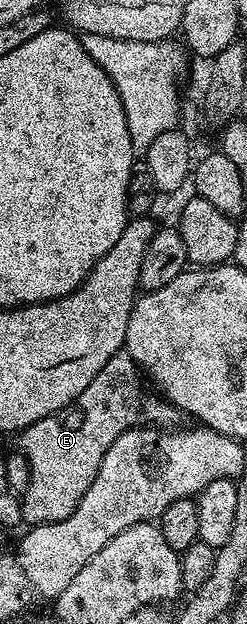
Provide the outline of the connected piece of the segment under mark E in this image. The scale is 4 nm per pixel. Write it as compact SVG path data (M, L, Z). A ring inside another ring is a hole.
M117 351L115 357L99 369L95 381L91 381L71 405L43 417L43 421L35 421L35 425L20 432L19 447L31 465L31 485L27 485L27 493L21 499L22 520L36 525L58 523L71 517L75 505L83 501L83 493L91 489L91 481L95 481L99 465L103 465L103 453L115 445L115 437L136 427L173 429L180 424L177 423L180 419L183 419L180 409L166 403L146 386L129 352Z

